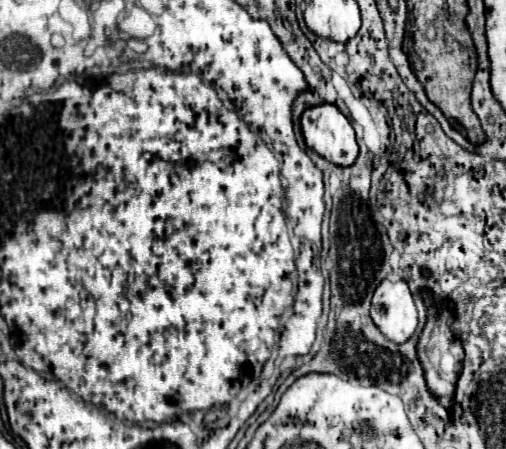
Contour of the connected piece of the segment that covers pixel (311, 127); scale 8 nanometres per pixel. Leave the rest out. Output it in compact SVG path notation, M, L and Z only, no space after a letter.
M320 104L310 106L300 118L302 136L310 150L336 166L354 164L358 156L358 144L350 120L334 106Z

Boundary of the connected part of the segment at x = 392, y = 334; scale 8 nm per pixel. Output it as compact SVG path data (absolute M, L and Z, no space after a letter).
M382 280L372 296L370 316L392 342L408 340L418 326L418 312L406 280Z

